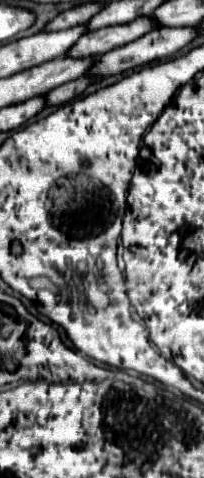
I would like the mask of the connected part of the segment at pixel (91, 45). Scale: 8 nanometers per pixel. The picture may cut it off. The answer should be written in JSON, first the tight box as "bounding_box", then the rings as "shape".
{"bounding_box":[71,16,159,58],"shape":[[[141,16],[129,24],[119,26],[107,26],[93,32],[87,32],[77,40],[77,44],[71,48],[71,56],[83,58],[83,56],[101,56],[113,48],[119,48],[123,44],[129,44],[141,36],[145,36],[151,30],[157,30],[159,24],[151,16]]]}

